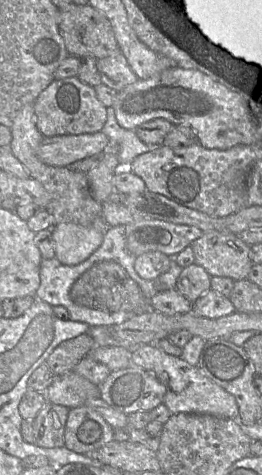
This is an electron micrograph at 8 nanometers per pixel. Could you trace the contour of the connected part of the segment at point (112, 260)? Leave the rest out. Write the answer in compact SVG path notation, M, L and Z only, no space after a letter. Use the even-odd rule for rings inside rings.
M126 226L106 227L104 239L100 247L85 261L74 266L62 264L56 257L42 259L40 264L40 286L35 298L41 299L52 307L64 306L70 315L70 320L85 322L90 327L109 326L122 323L129 318L150 309L150 298L158 291L154 289L155 281L141 278L134 267L135 256L126 245Z

